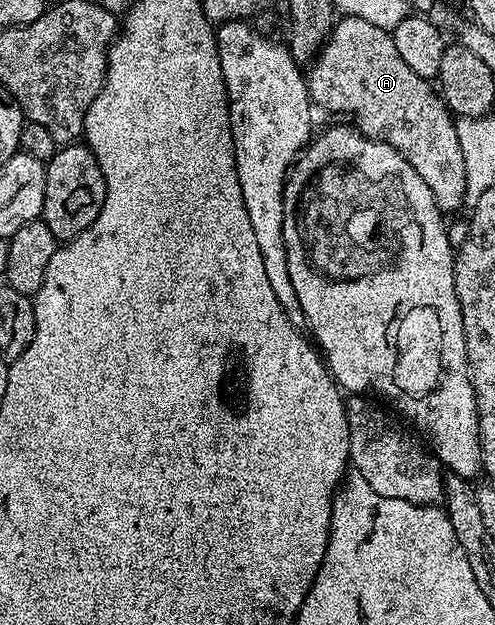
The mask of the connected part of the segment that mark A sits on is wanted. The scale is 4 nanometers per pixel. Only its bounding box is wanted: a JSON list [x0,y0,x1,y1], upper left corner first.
[307,16,467,213]

